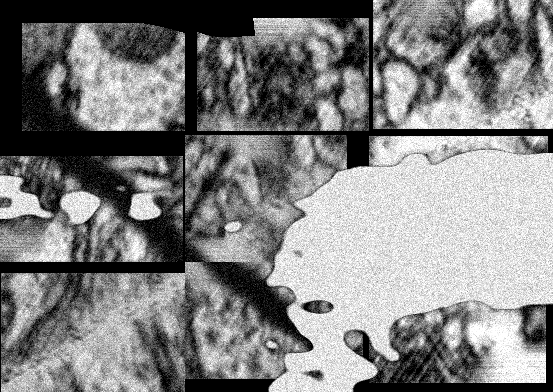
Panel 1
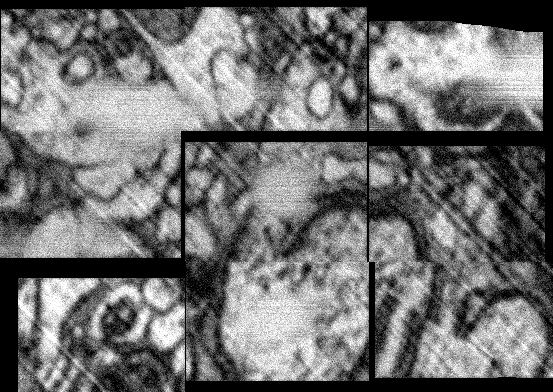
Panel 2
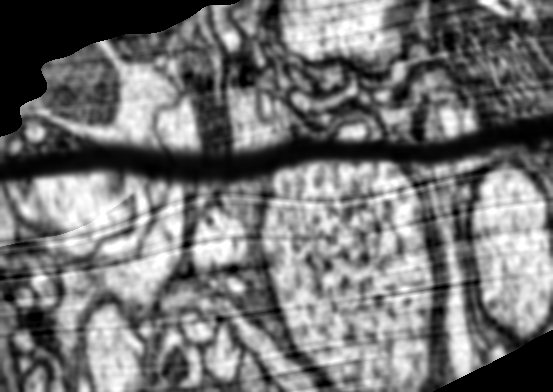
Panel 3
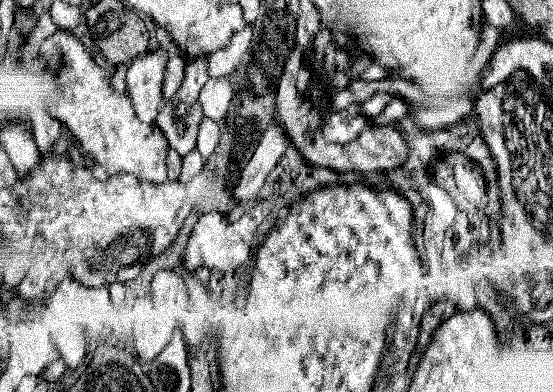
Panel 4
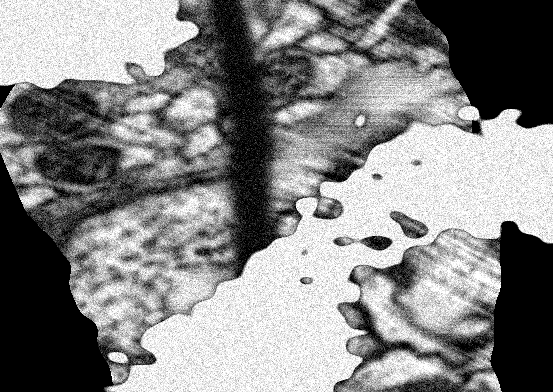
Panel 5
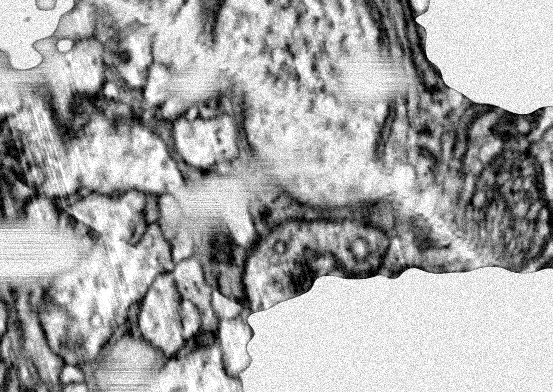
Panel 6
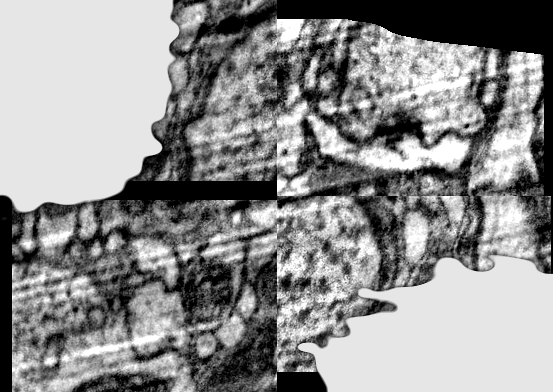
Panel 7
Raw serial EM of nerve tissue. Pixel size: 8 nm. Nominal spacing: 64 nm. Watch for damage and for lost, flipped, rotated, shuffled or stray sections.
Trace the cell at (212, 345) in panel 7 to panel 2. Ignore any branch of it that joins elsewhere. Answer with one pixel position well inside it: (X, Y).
(146, 159)

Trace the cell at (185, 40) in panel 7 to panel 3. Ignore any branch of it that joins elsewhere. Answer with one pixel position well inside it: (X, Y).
(215, 243)

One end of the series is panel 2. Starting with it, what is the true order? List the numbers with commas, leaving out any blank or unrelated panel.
2, 3, 6, 4, 1, 5, 7

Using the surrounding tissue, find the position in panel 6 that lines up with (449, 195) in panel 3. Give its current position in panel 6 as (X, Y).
(415, 85)

